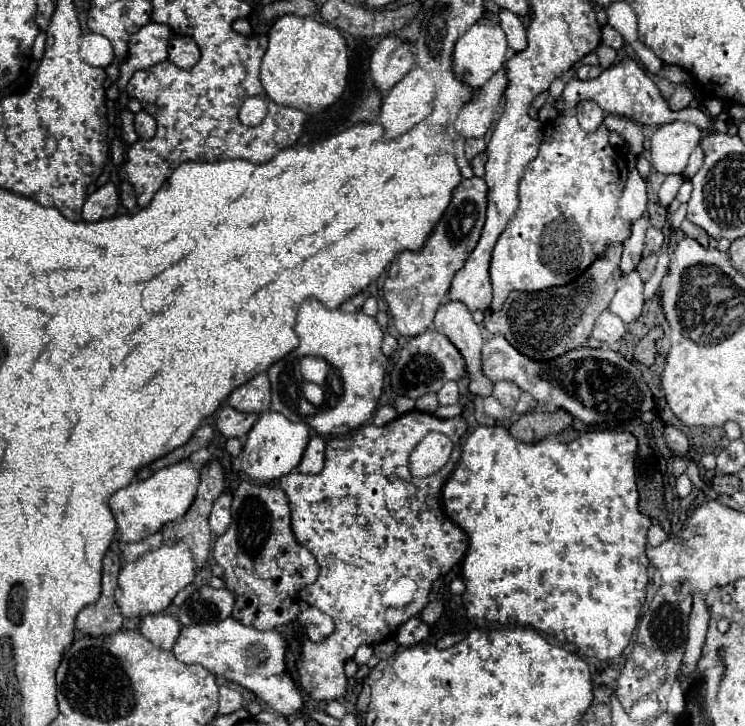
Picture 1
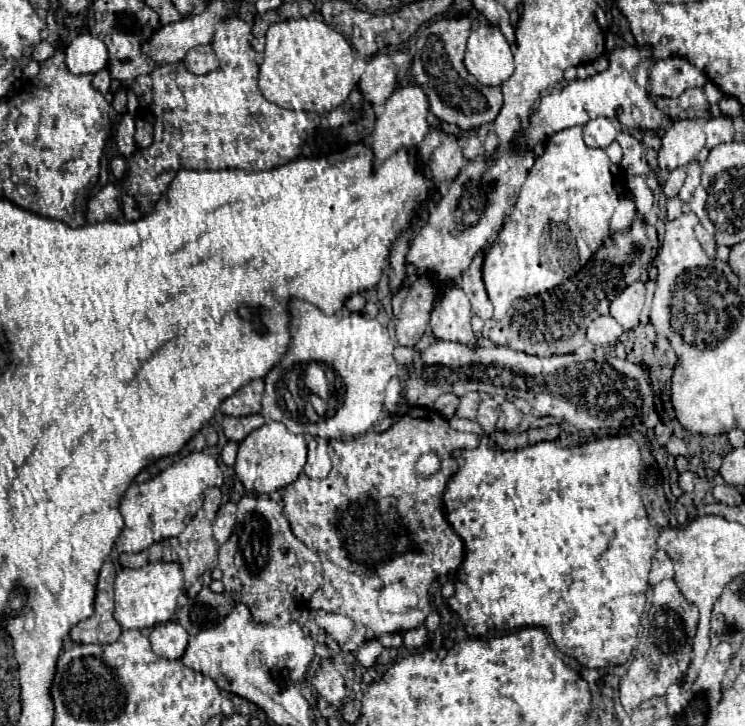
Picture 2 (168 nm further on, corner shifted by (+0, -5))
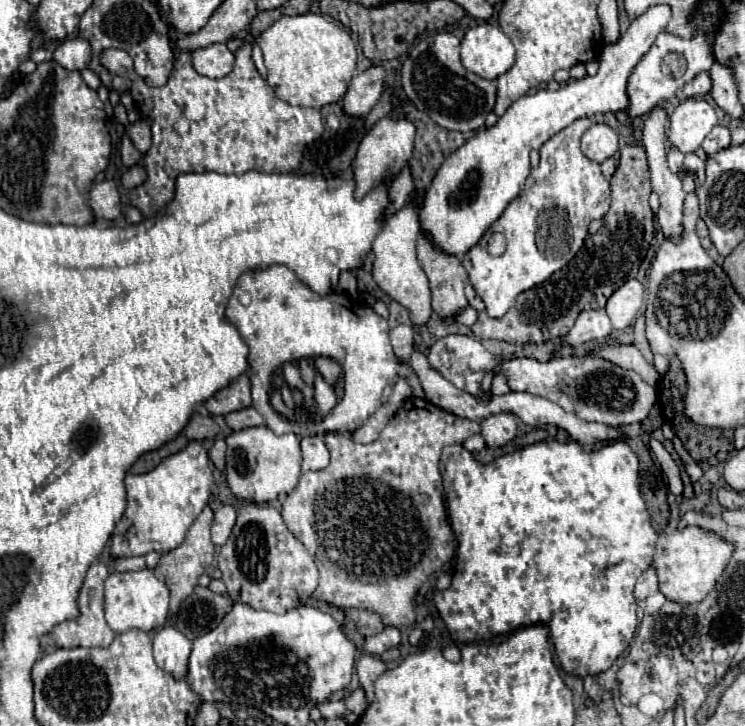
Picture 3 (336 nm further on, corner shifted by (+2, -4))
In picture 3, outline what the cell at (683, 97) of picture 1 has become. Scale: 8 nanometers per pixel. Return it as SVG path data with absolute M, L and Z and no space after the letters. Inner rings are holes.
M702 73L702 75L694 77L694 79L682 89L682 93L684 93L684 97L688 97L688 99L704 99L704 97L708 95L710 87L712 87L712 83L710 83L708 73Z

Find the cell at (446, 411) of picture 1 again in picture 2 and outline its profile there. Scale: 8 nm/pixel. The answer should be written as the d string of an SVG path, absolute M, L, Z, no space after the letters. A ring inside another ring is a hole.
M468 392L460 398L460 406L458 406L458 416L462 418L474 418L476 416L476 408L478 408L478 402L482 400L482 396L478 392Z

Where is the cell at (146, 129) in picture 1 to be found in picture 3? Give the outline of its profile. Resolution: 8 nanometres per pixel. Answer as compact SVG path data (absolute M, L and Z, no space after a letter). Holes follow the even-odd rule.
M136 121L134 125L130 125L128 133L130 133L130 139L132 139L134 147L136 147L140 153L146 153L148 147L150 147L150 143L152 143L150 123L148 123L148 121Z

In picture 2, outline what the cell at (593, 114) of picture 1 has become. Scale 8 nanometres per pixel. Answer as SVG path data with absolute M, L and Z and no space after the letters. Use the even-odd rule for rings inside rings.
M594 118L584 126L584 144L588 148L606 148L616 140L620 132L620 124L608 118Z

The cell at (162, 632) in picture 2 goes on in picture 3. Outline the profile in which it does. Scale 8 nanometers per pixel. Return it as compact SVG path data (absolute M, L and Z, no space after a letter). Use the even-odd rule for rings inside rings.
M172 625L160 627L154 637L154 659L158 667L172 675L186 675L192 643Z

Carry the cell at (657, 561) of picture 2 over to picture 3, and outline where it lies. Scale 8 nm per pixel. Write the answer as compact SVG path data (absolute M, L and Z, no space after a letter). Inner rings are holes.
M648 567L640 575L640 579L638 579L634 595L636 595L636 599L646 599L648 595L652 595L656 591L658 591L658 575L656 575L656 569L654 567Z

